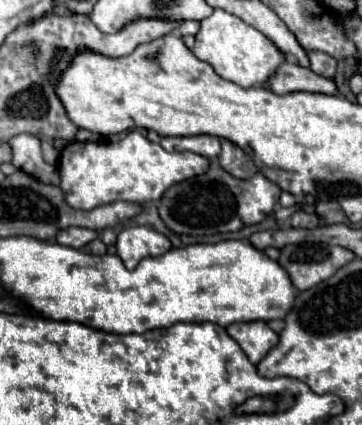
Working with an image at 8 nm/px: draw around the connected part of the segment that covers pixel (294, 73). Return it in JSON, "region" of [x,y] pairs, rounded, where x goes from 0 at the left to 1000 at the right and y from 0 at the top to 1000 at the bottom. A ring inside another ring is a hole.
{"region":[[[807,144],[779,148],[779,158],[746,181],[740,209],[751,209],[768,224],[807,219],[807,214],[934,224],[934,205],[928,205],[923,186],[901,186],[901,181],[867,172],[862,162],[818,153]]]}

